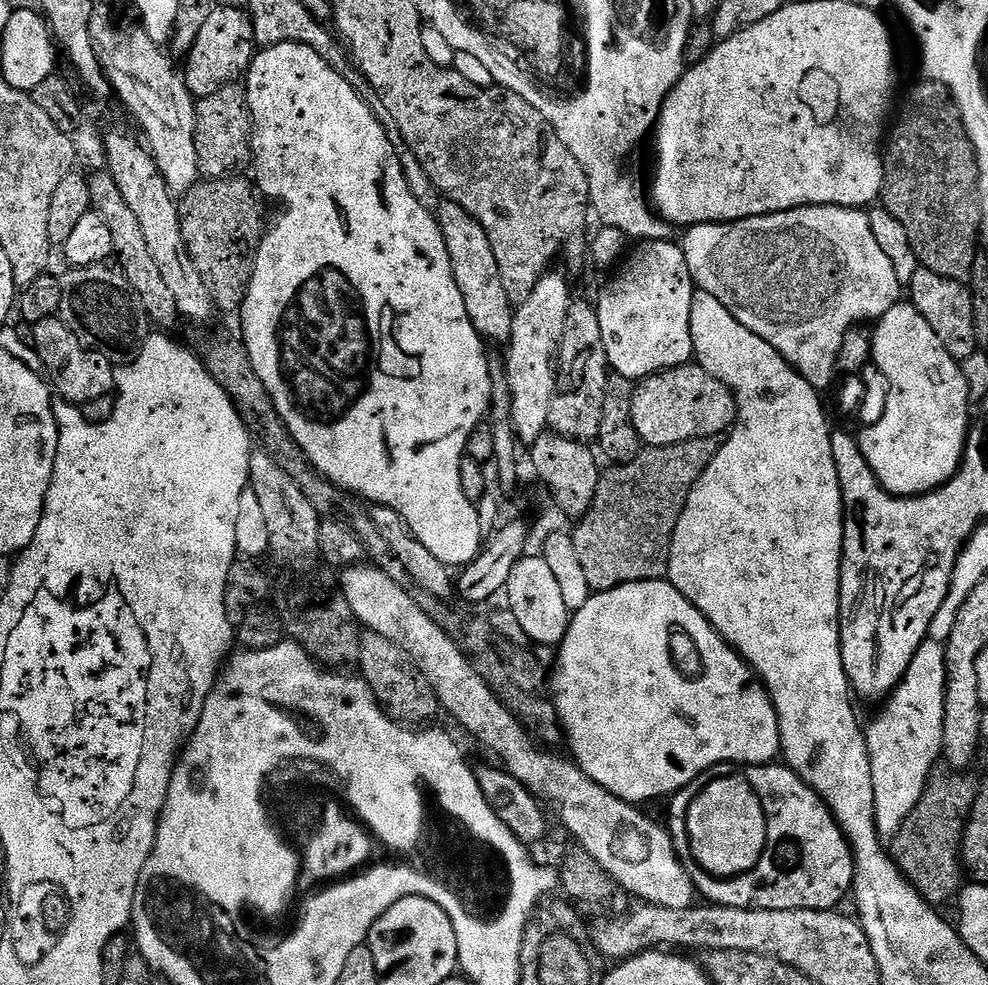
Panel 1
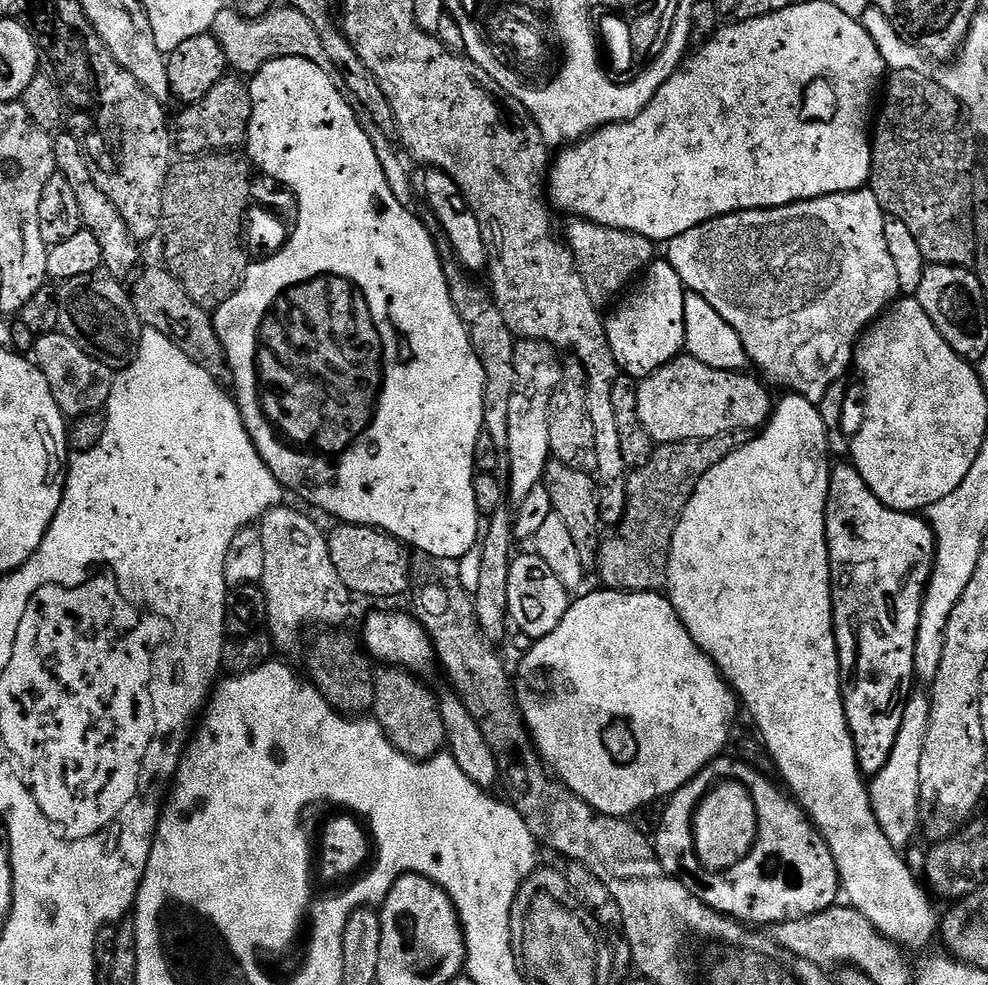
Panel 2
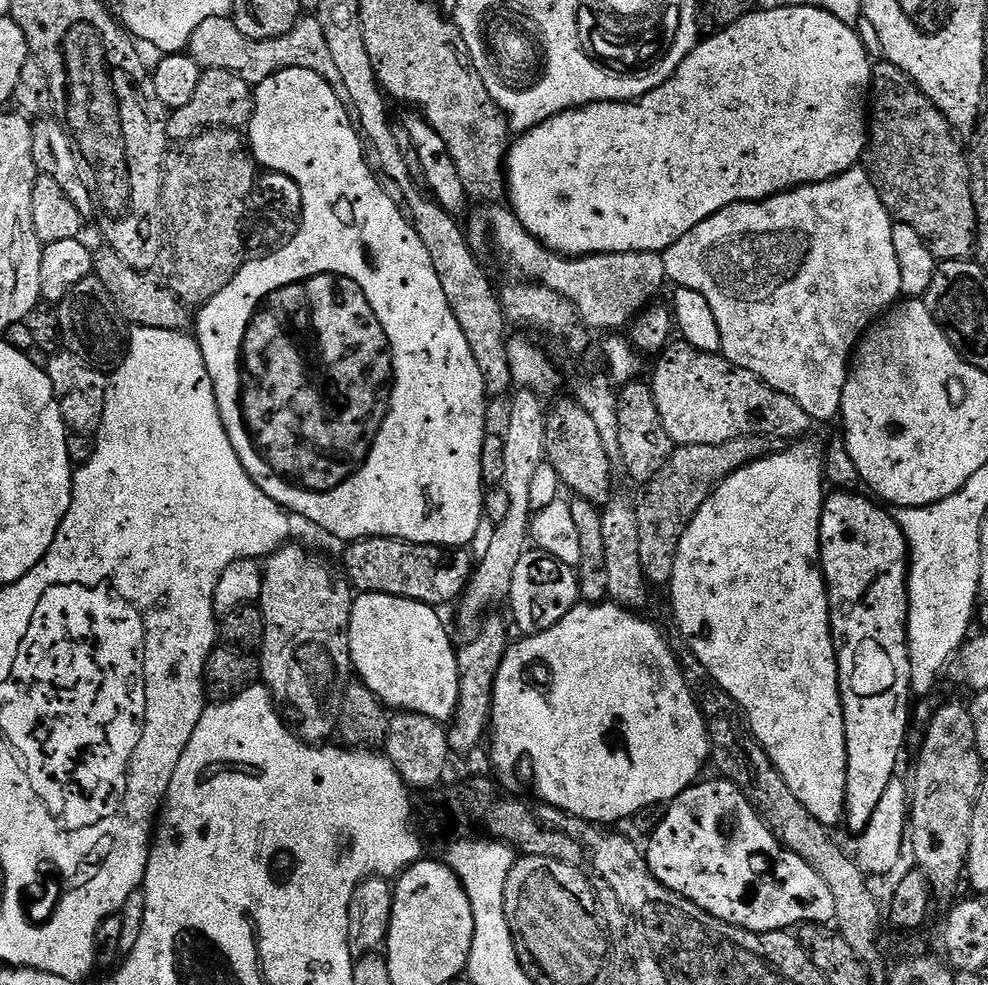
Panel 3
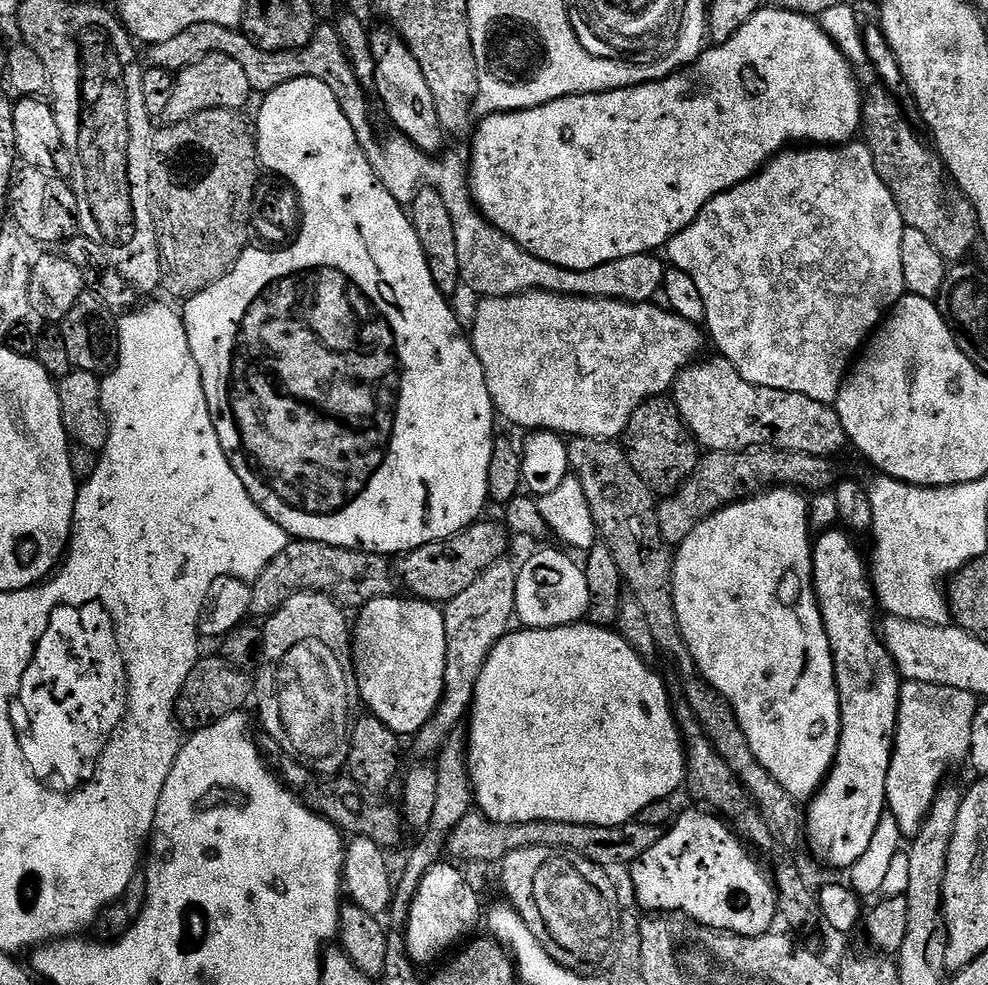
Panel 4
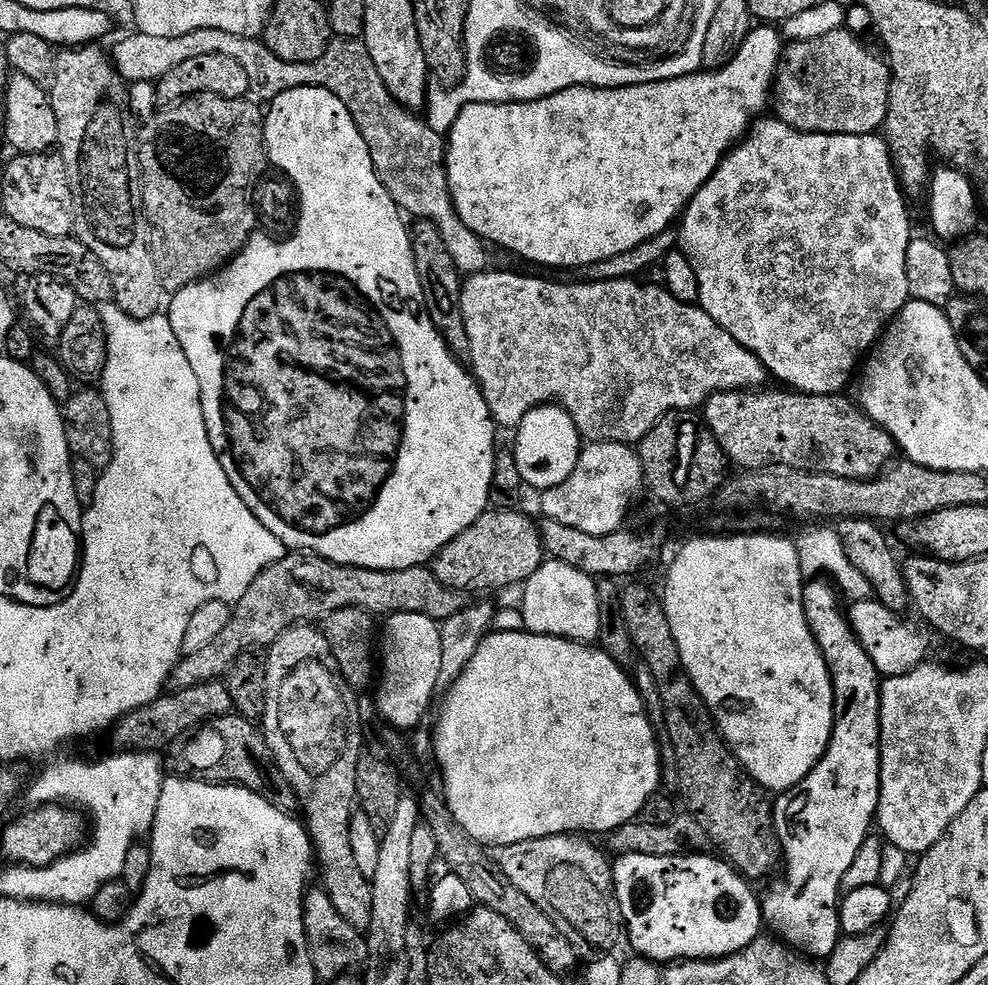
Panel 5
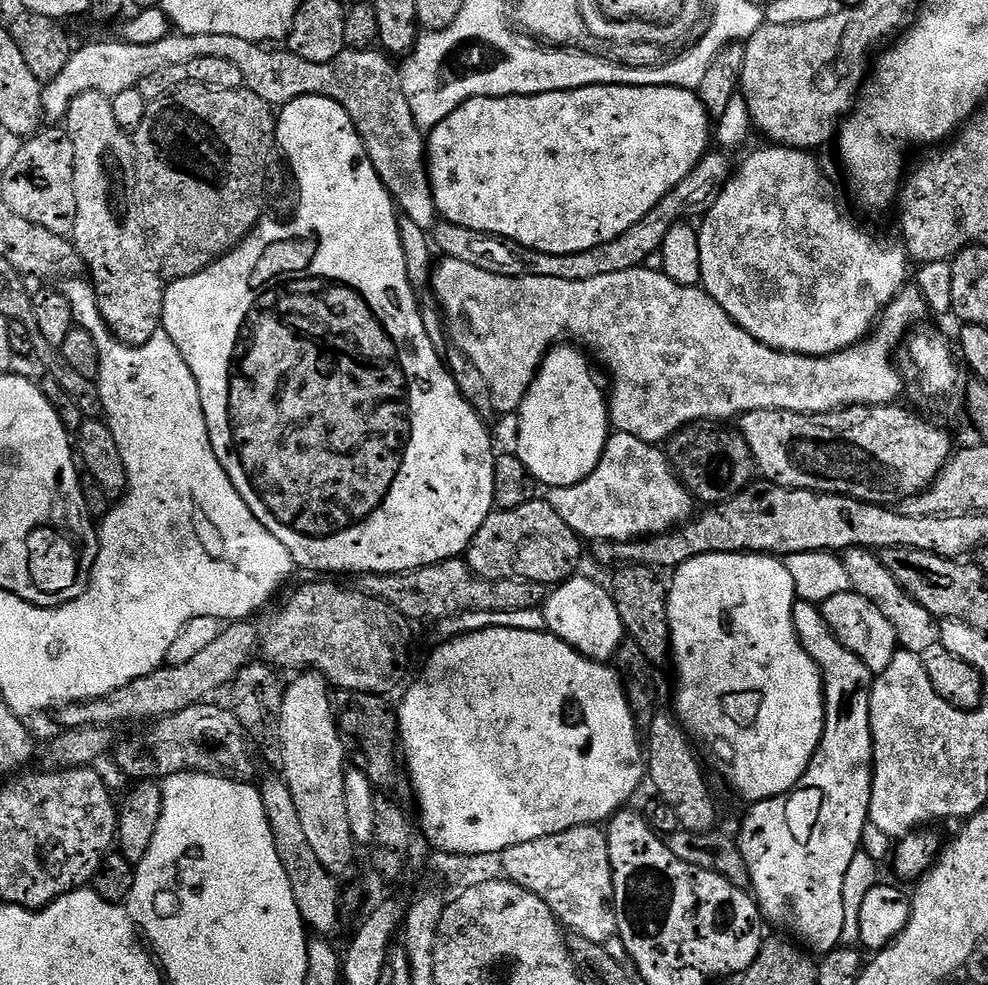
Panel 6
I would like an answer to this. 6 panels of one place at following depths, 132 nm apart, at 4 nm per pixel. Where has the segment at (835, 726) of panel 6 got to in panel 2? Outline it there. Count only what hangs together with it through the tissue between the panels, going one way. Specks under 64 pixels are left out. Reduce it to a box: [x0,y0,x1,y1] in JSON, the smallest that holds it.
[826,462,936,777]

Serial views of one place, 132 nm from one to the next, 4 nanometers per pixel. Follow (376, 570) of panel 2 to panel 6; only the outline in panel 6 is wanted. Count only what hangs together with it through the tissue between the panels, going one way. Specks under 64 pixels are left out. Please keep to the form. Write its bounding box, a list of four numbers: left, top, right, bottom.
[466,498,582,586]

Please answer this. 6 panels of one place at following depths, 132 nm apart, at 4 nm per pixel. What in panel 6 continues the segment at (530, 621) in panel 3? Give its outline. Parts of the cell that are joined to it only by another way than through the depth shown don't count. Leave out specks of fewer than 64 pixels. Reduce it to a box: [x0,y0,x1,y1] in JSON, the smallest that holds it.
[542,574,622,662]

